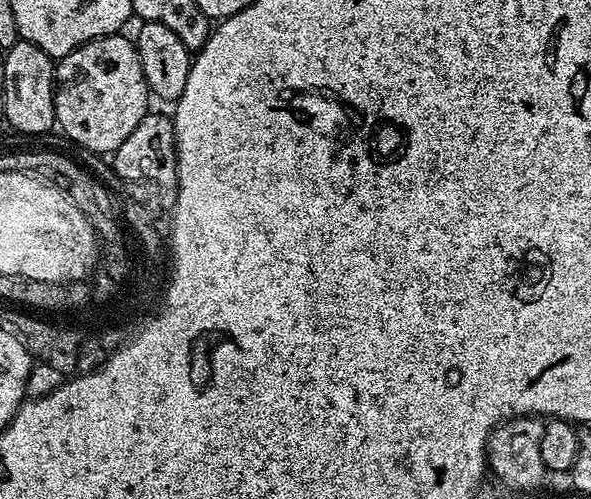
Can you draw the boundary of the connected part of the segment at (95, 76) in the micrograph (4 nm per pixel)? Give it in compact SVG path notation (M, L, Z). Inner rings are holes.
M125 33L109 34L107 38L97 38L91 42L85 42L82 46L77 46L71 54L64 56L56 66L56 89L54 92L54 117L56 119L57 129L63 130L72 141L78 146L83 146L86 150L91 150L94 154L113 155L116 148L120 148L120 144L124 144L124 140L128 140L128 136L132 136L132 132L136 128L136 124L140 124L140 120L144 120L144 116L151 109L152 95L146 86L144 80L144 72L140 68L140 60L138 59L138 48L133 41L130 42L125 38Z

